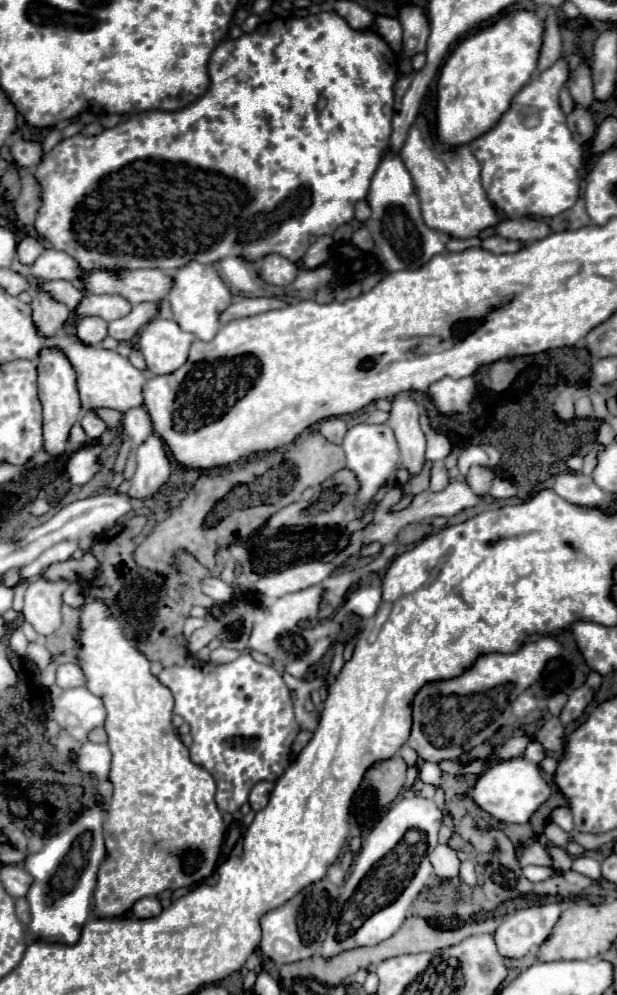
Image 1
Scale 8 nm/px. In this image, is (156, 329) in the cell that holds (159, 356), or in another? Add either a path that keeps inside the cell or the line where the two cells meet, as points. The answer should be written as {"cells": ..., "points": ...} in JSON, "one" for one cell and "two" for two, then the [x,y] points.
{"cells":"one","points":[[153,345]]}

